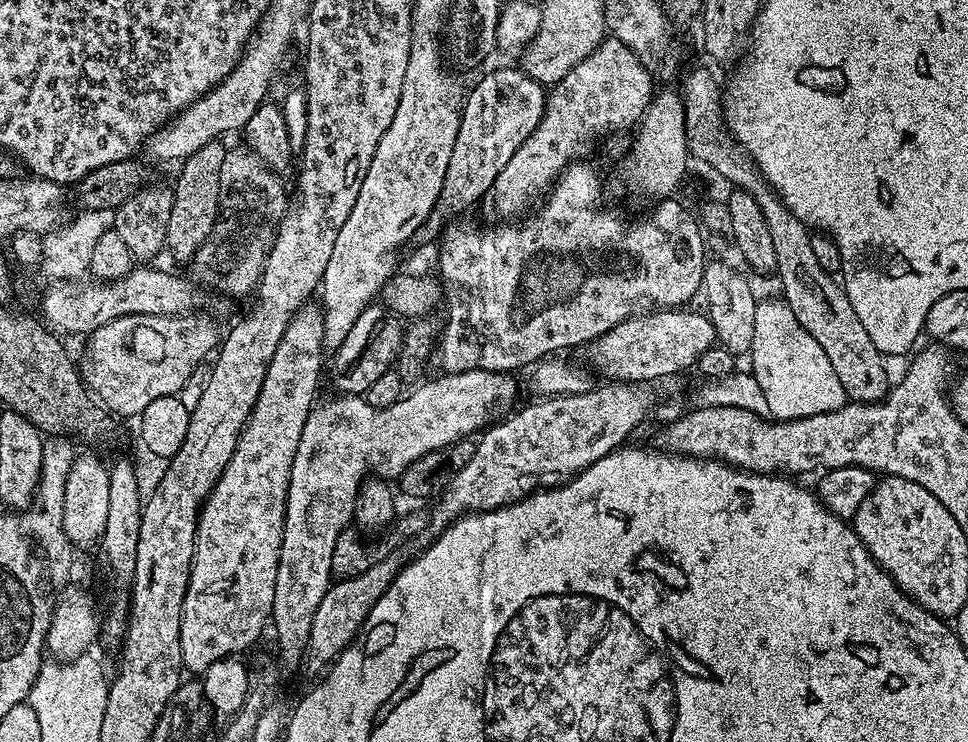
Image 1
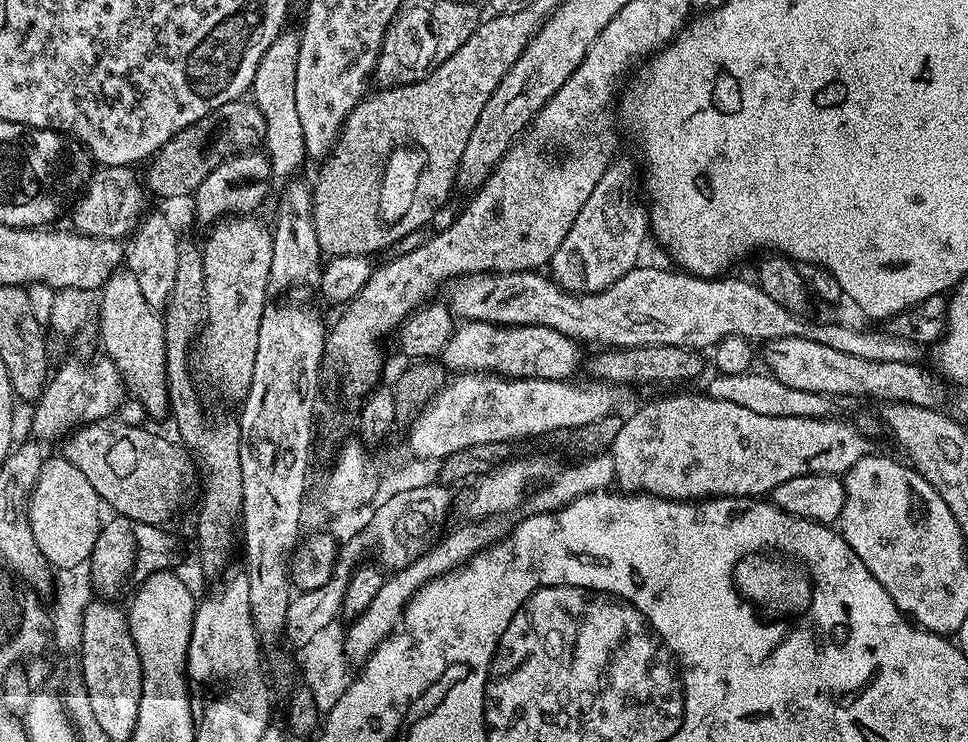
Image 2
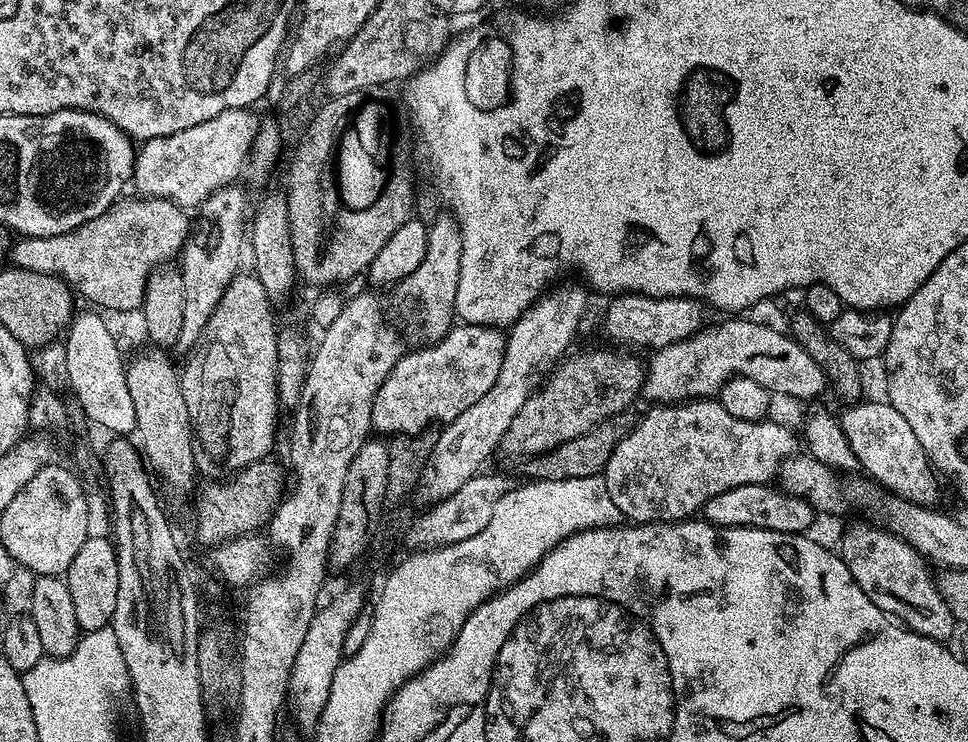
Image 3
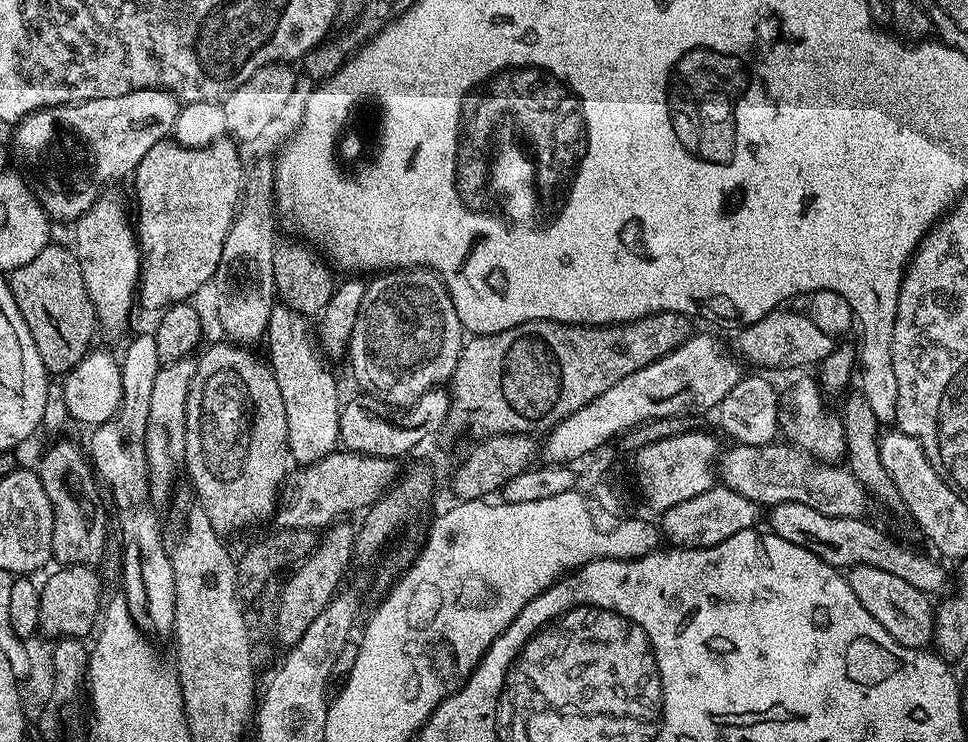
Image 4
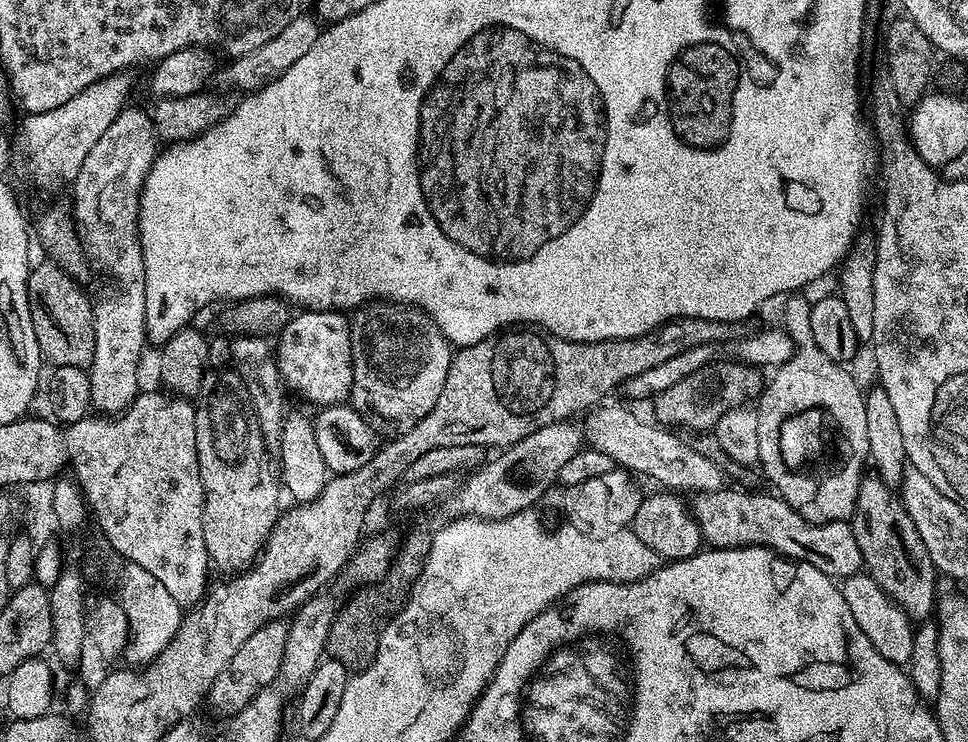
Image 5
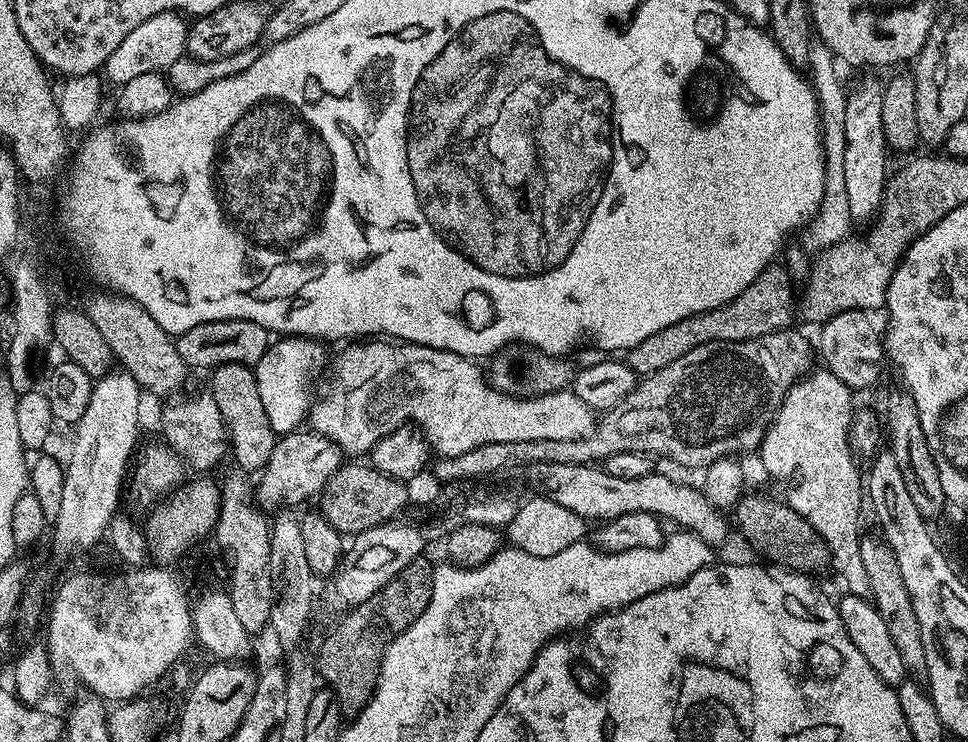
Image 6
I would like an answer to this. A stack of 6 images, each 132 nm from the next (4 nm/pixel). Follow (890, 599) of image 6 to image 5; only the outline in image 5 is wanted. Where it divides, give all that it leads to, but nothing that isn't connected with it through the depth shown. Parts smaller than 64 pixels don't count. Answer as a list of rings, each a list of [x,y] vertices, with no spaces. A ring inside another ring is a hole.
[[[865,475],[858,486],[857,504],[850,523],[854,542],[858,542],[858,550],[862,550],[867,575],[882,586],[886,595],[908,615],[909,621],[927,621],[933,615],[938,599],[938,571],[900,496],[879,476]]]

